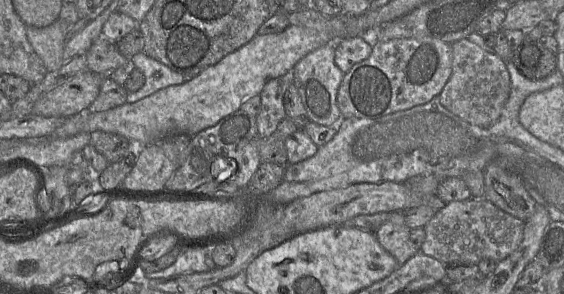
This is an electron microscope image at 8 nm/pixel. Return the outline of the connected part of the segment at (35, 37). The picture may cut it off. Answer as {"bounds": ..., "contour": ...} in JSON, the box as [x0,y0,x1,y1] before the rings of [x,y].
{"bounds":[26,20,73,72],"contour":[[[56,20],[51,25],[42,28],[32,26],[26,27],[27,39],[35,53],[43,61],[48,72],[59,70],[65,63],[64,43],[67,32],[71,26],[73,25]]]}

